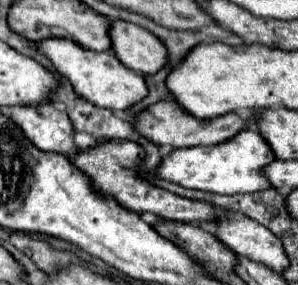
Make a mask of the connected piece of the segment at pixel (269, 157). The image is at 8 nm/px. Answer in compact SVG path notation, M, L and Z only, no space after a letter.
M245 128L237 134L235 140L221 142L217 146L195 146L173 150L163 158L161 168L157 170L159 178L177 182L185 188L205 190L215 194L239 194L239 192L261 192L271 188L269 180L263 176L263 168L275 160L273 150L257 130Z

